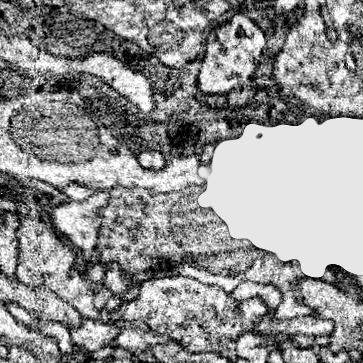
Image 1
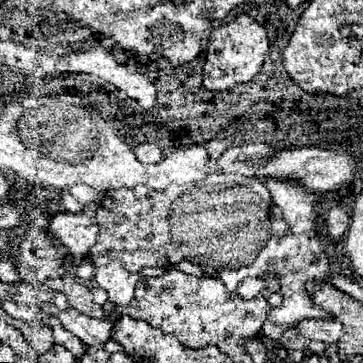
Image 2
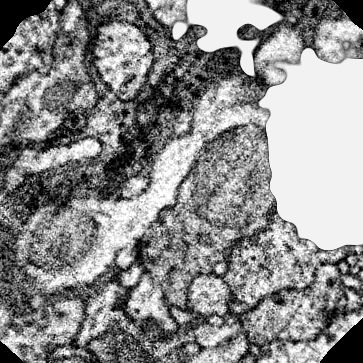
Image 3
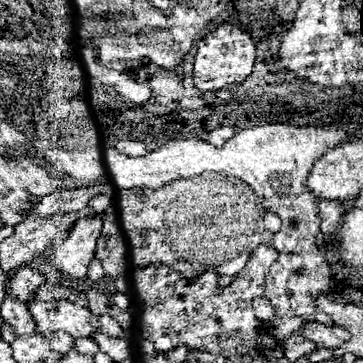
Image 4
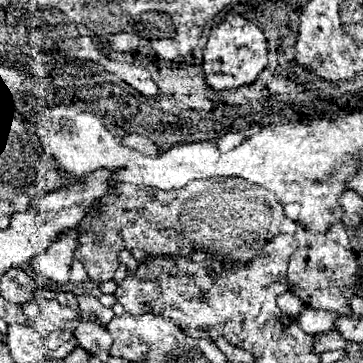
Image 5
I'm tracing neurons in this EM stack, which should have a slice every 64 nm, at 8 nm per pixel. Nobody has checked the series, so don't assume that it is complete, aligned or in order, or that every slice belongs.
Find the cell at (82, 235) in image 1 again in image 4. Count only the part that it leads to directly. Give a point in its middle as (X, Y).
(77, 253)

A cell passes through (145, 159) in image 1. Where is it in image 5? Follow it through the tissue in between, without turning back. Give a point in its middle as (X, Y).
(143, 145)

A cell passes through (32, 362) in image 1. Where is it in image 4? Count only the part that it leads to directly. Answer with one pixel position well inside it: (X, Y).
(16, 311)

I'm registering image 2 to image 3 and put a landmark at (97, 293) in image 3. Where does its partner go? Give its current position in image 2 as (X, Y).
(41, 195)

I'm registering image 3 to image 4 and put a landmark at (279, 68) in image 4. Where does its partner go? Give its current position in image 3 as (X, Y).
(167, 26)

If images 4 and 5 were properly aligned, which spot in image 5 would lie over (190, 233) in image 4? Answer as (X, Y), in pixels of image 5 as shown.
(201, 229)

